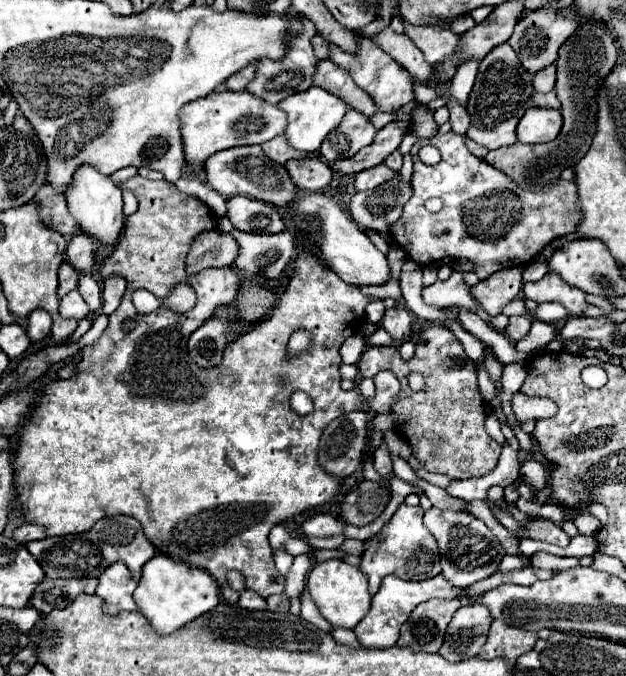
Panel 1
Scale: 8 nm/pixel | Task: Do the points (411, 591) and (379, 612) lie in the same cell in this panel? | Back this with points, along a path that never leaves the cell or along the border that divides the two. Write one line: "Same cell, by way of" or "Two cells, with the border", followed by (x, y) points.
Same cell, by way of (388, 593), (378, 608)

